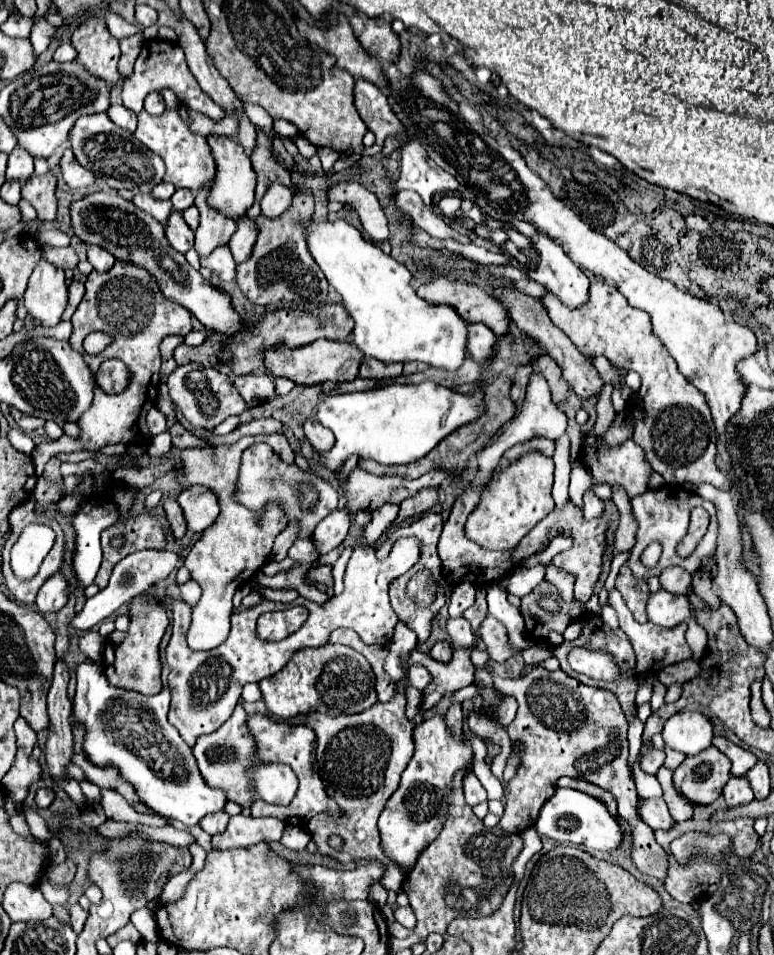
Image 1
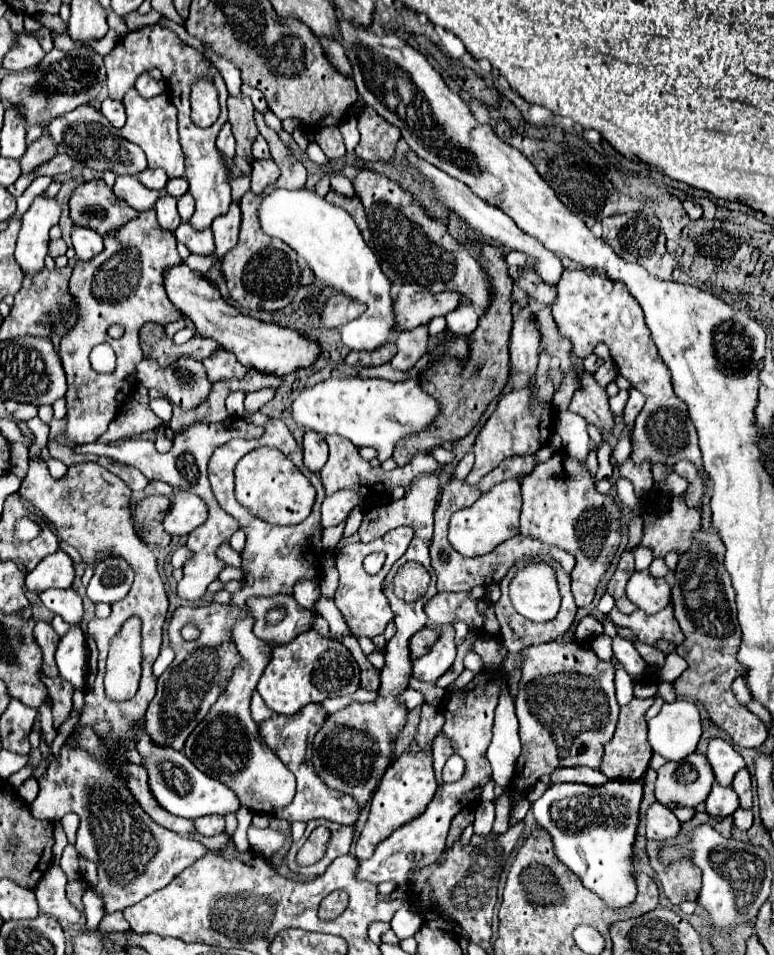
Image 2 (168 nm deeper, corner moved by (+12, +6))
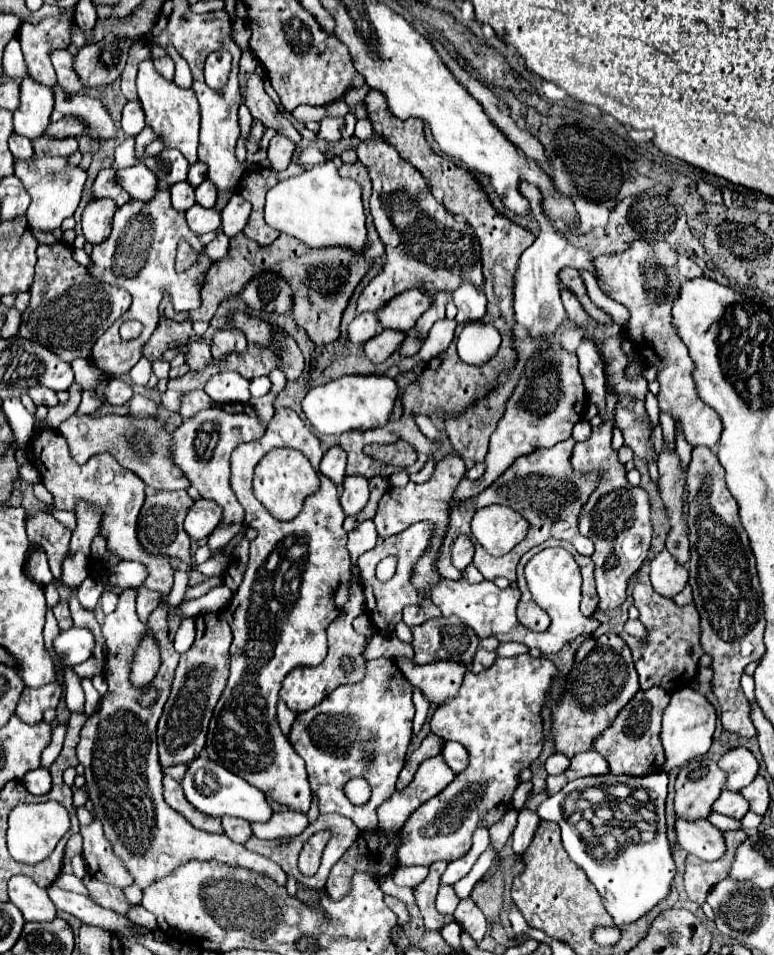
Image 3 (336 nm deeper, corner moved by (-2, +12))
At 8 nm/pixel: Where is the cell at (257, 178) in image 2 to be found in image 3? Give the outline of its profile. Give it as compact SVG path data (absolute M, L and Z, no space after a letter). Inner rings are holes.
M275 135L269 143L269 149L267 149L271 169L283 171L291 163L291 157L293 157L295 149L297 149L297 145L291 139L287 139L285 135Z

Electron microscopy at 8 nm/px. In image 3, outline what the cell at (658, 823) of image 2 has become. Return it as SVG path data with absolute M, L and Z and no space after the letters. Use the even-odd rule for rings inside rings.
M677 819L675 825L677 841L679 845L699 859L715 861L725 853L725 837L723 831L719 831L715 825L711 825L707 819L697 821L683 821Z

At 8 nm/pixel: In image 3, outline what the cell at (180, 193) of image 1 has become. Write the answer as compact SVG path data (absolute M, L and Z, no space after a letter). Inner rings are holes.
M197 161L197 163L193 163L193 165L189 167L187 181L189 181L193 187L201 185L201 183L205 181L205 177L207 177L207 165L205 165L203 161Z

